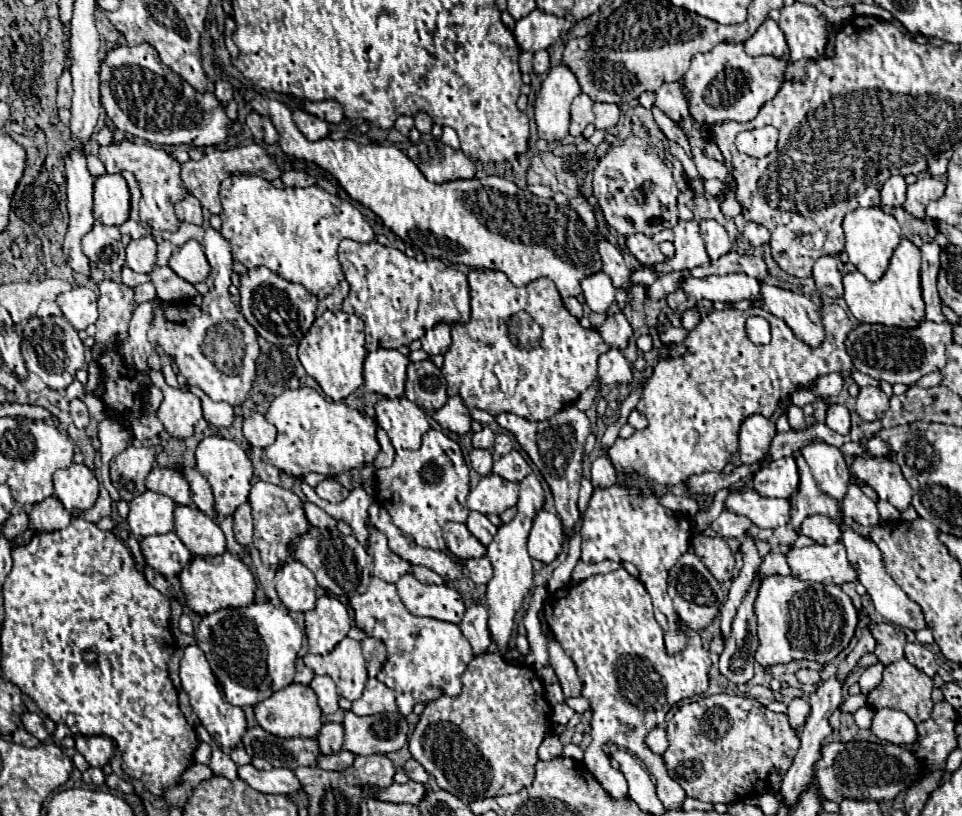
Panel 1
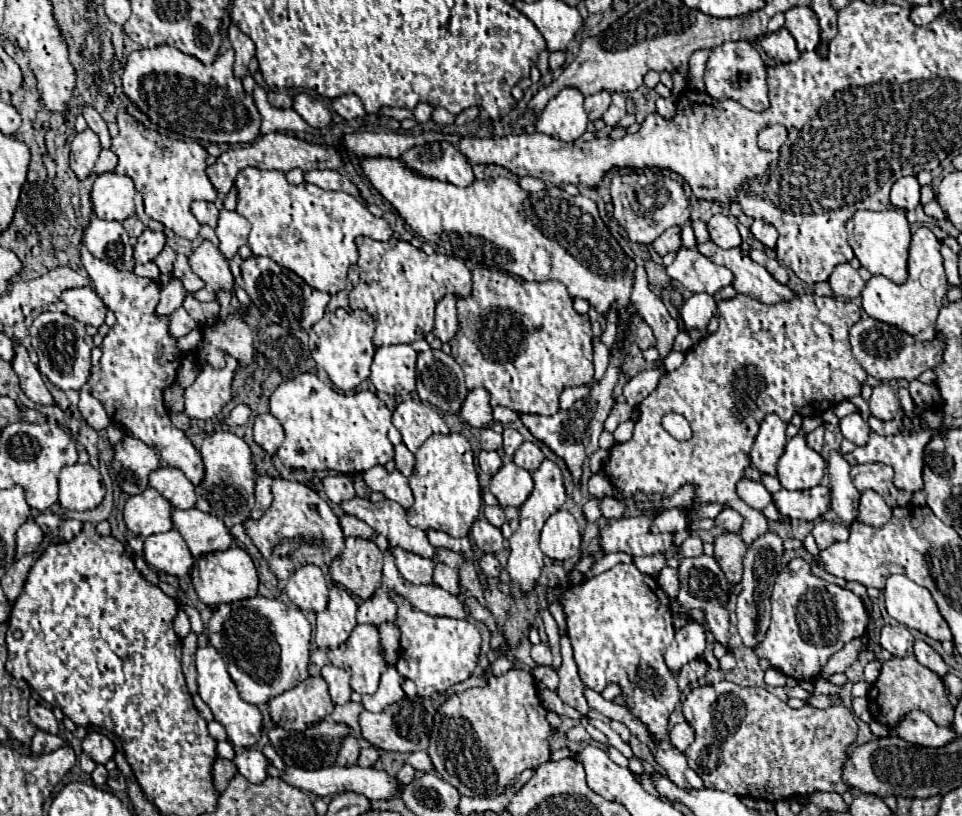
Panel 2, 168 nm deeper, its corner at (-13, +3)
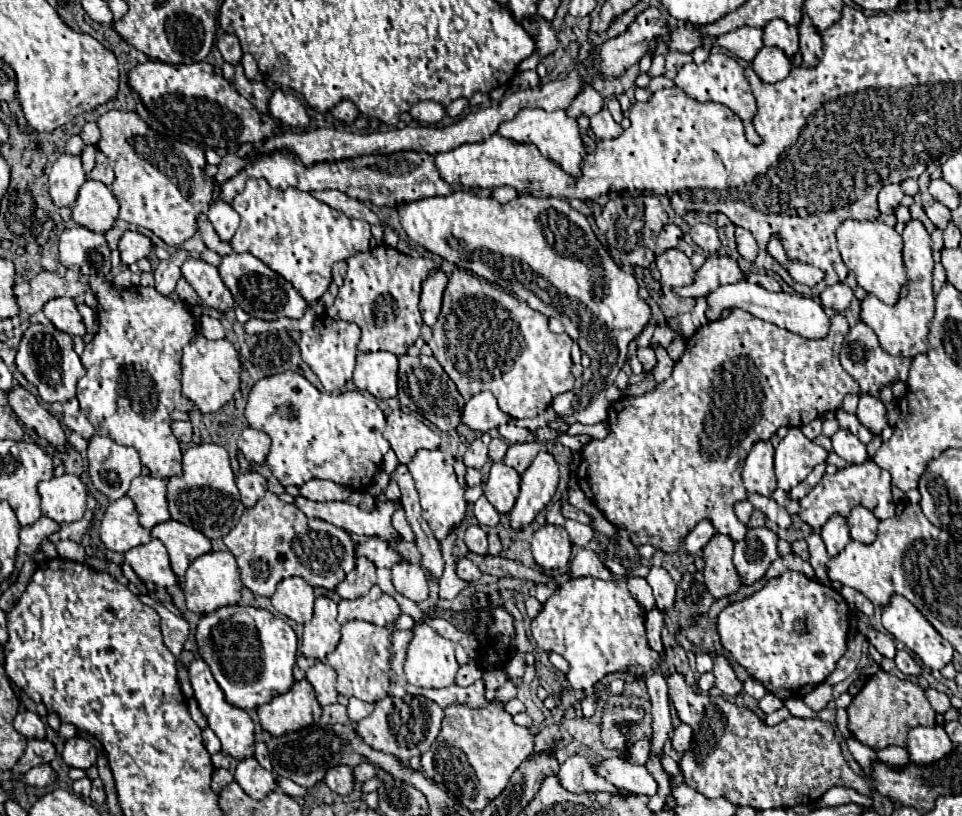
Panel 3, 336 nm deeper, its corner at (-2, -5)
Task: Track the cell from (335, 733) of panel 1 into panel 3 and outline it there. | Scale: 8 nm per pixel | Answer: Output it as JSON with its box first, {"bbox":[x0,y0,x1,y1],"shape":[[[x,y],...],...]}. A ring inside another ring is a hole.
{"bbox":[324,765,354,795],"shape":[[[336,765],[332,769],[328,769],[324,783],[336,791],[338,795],[348,795],[354,787],[354,777],[352,777],[352,769],[348,765]]]}

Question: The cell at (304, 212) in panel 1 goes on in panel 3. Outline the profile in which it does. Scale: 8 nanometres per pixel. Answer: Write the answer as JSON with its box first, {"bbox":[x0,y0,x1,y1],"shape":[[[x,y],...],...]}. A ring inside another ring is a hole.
{"bbox":[230,179,370,303],"shape":[[[248,179],[246,187],[234,197],[232,209],[242,217],[242,223],[232,237],[230,245],[236,253],[250,253],[258,257],[262,263],[266,263],[272,271],[282,275],[286,281],[294,285],[294,289],[308,301],[316,303],[330,287],[332,283],[332,265],[336,261],[344,261],[356,251],[368,251],[370,249],[370,225],[360,219],[350,219],[342,211],[336,211],[328,207],[326,203],[320,203],[310,193],[288,189],[278,191],[268,185],[266,179]]]}

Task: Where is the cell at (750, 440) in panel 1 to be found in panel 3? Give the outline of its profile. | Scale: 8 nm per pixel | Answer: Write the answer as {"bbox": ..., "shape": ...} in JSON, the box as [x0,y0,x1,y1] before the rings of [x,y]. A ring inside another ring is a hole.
{"bbox":[744,441,776,497],"shape":[[[756,441],[744,461],[744,487],[752,493],[770,497],[776,489],[774,481],[774,447],[770,441]]]}

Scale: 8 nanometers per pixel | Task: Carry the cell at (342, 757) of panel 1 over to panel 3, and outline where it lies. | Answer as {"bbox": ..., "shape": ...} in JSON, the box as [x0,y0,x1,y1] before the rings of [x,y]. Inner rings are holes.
{"bbox":[352,763,376,781],"shape":[[[360,763],[360,765],[356,765],[354,769],[352,769],[352,773],[354,773],[354,779],[358,779],[358,781],[368,781],[368,779],[372,779],[374,775],[376,775],[376,771],[374,771],[374,765],[370,765],[370,763]]]}

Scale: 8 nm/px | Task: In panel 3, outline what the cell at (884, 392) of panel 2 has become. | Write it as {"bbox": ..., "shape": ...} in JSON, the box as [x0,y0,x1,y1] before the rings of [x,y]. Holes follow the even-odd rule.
{"bbox":[856,395,888,435],"shape":[[[860,395],[856,417],[864,427],[868,427],[876,435],[880,435],[880,431],[888,425],[884,403],[872,395]]]}

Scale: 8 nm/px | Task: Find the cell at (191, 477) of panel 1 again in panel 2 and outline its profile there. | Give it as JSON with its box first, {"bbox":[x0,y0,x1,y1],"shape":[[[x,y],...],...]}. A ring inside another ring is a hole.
{"bbox":[81,245,203,485],"shape":[[[81,245],[81,263],[85,267],[85,271],[89,273],[91,281],[93,281],[93,289],[95,293],[103,299],[103,303],[115,313],[117,317],[117,325],[113,325],[109,329],[109,333],[105,335],[103,343],[101,343],[101,361],[99,361],[99,375],[95,375],[93,381],[89,381],[89,387],[91,387],[91,395],[97,397],[105,411],[109,413],[111,421],[115,425],[121,425],[123,431],[127,431],[129,435],[141,439],[143,443],[147,443],[149,447],[157,449],[161,459],[169,465],[169,467],[177,467],[185,473],[185,477],[197,485],[201,483],[203,479],[203,461],[201,461],[201,455],[199,451],[191,445],[191,441],[187,439],[185,431],[177,429],[171,419],[169,419],[169,411],[163,403],[163,389],[171,387],[175,383],[175,377],[177,377],[177,369],[181,367],[181,351],[177,349],[177,339],[169,333],[169,323],[171,323],[171,317],[157,317],[157,301],[159,301],[159,293],[161,293],[161,287],[157,281],[151,281],[151,279],[145,279],[145,277],[137,277],[135,273],[131,271],[115,271],[113,265],[93,257],[85,245]]]}

